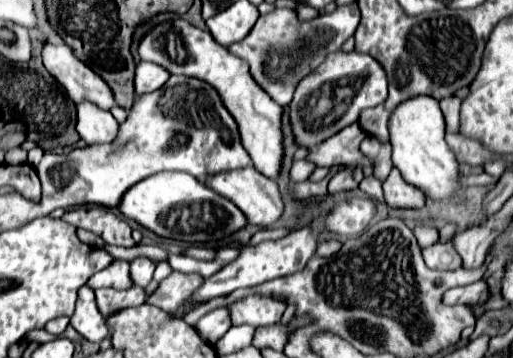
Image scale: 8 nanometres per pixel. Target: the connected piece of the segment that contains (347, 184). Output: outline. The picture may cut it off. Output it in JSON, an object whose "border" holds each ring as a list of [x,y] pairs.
{"border":[[[347,165],[343,171],[339,171],[337,175],[331,177],[328,183],[328,192],[335,193],[335,191],[349,191],[357,189],[359,184],[353,179],[353,169],[357,165]]]}

